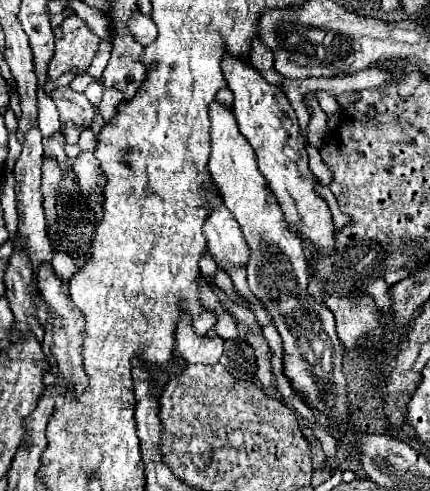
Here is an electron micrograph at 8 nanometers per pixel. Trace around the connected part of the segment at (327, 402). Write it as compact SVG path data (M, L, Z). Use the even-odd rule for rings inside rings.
M214 100L210 106L210 160L208 170L216 188L220 190L224 204L238 220L246 244L250 248L248 260L248 284L252 294L260 298L284 340L284 374L292 382L294 390L304 394L304 400L326 412L338 422L348 422L350 410L346 400L346 380L342 374L344 346L336 334L334 314L320 306L308 294L308 266L300 246L300 238L288 230L284 212L276 204L266 178L258 170L256 152L250 142L240 134L238 122L230 106Z

